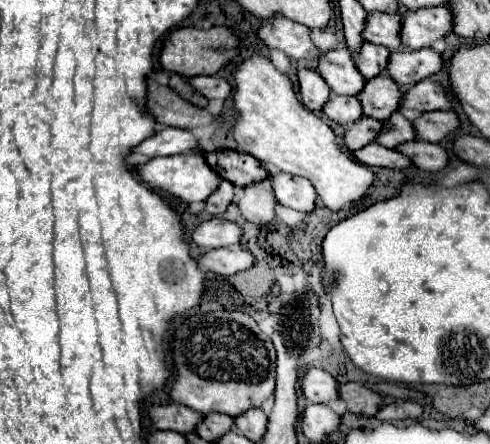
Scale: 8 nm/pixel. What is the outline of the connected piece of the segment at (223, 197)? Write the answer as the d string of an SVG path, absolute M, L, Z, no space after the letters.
M226 179L220 183L218 191L214 191L208 201L206 201L206 211L214 217L220 217L226 213L226 207L232 203L234 199L234 185L228 183Z

